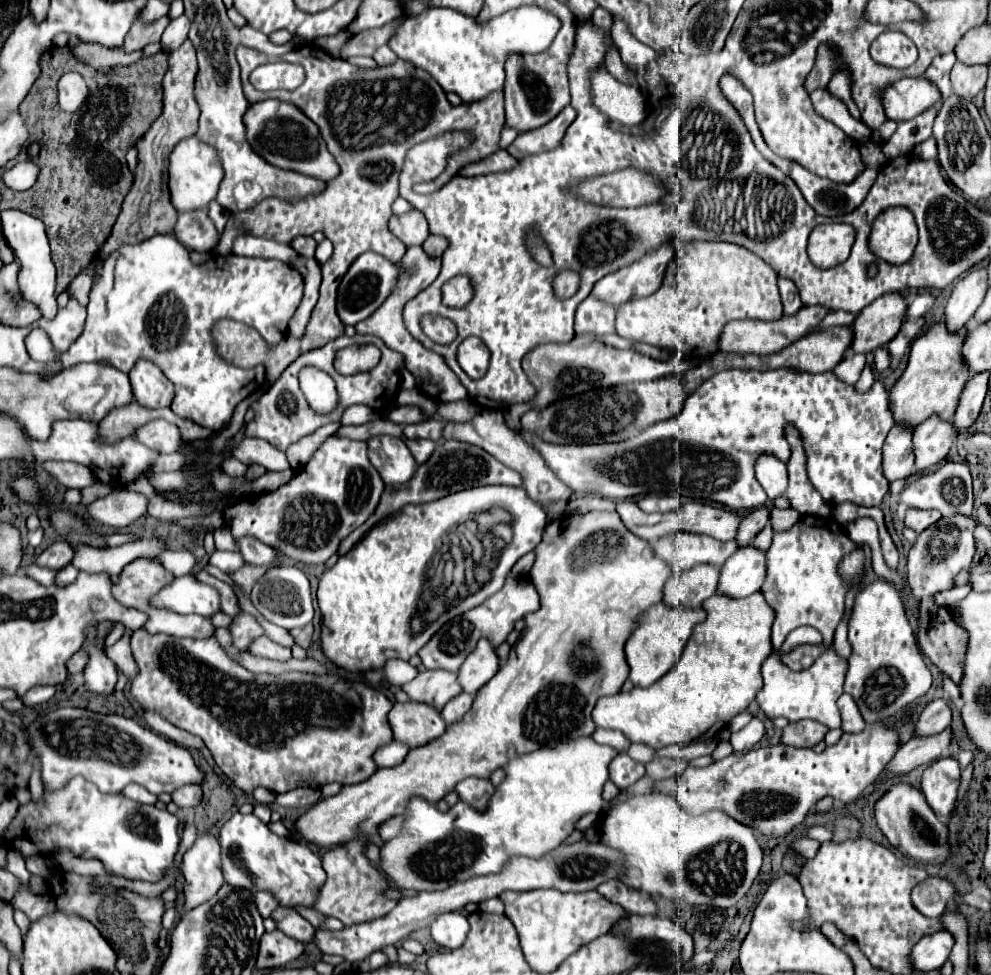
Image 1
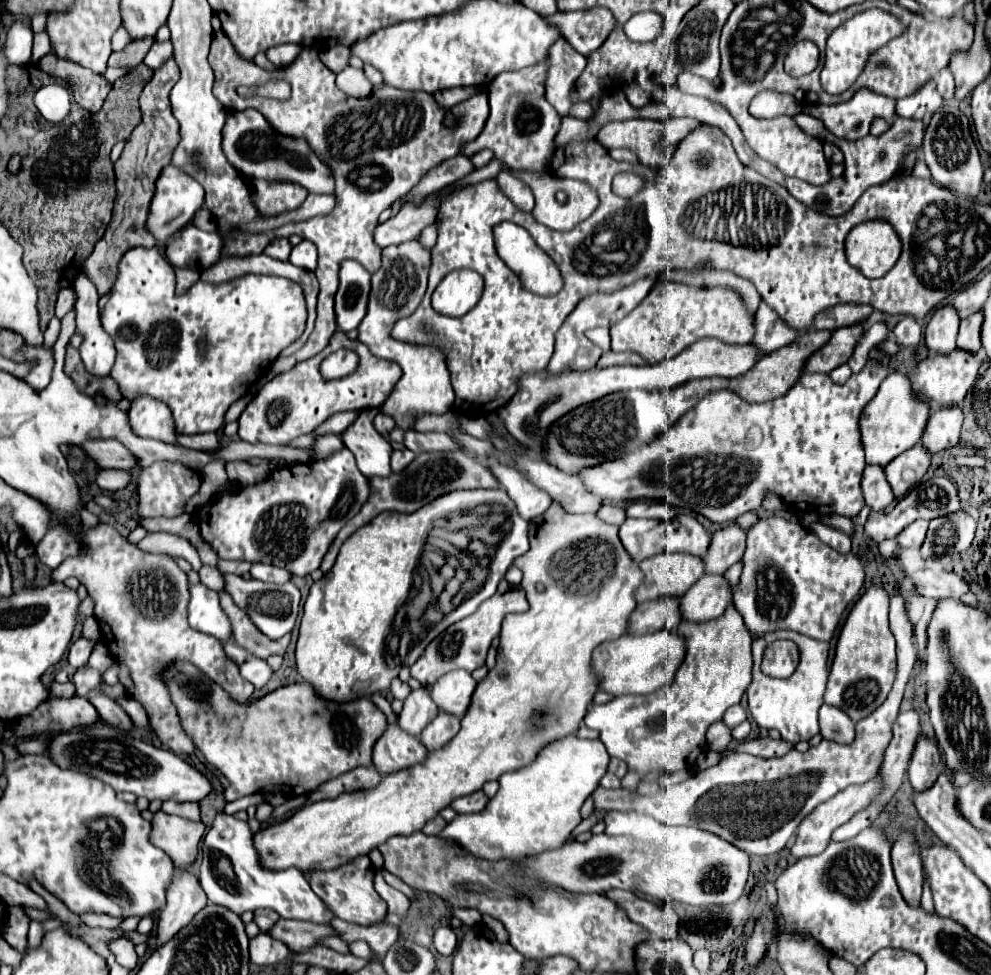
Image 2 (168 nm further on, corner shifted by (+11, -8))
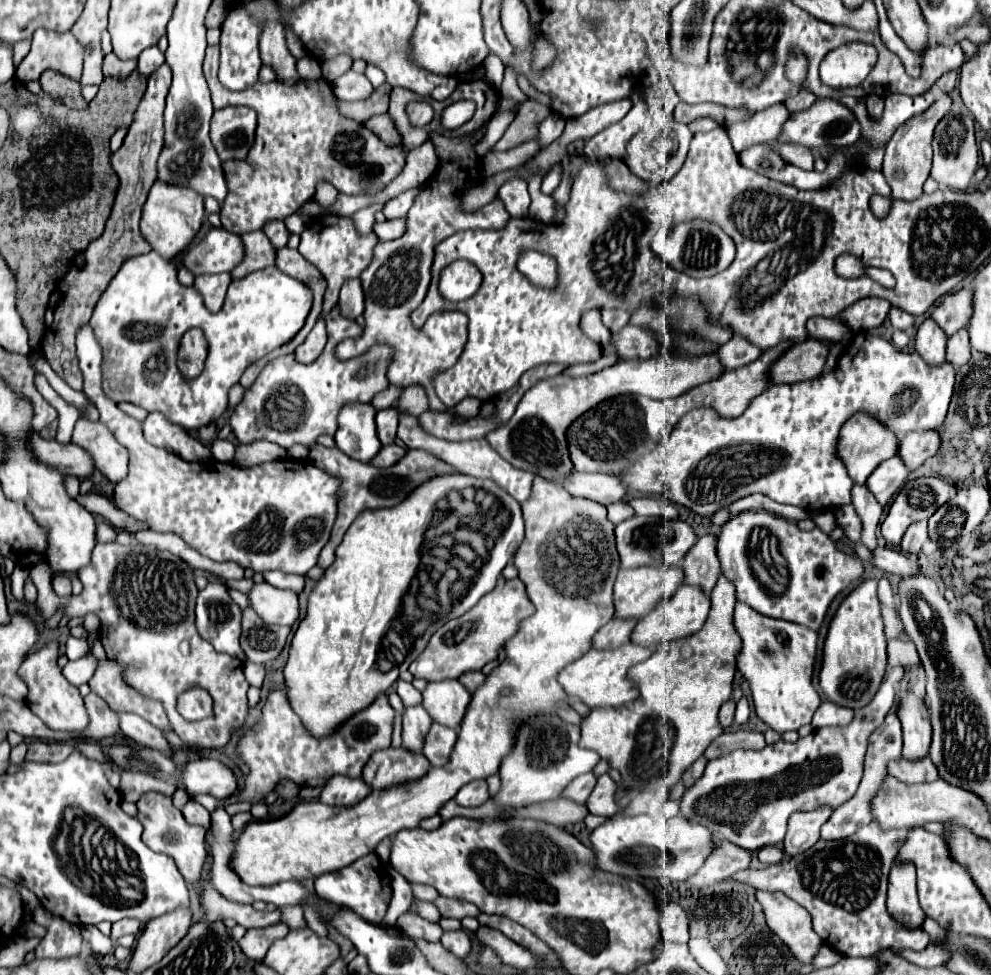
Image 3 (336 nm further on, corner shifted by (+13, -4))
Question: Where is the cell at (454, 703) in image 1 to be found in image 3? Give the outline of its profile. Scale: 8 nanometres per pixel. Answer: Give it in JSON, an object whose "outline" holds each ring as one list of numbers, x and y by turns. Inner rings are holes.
{"outline":[[439,722,431,724,431,730,425,736,423,754,431,762,431,766,443,766,453,750,453,744,457,740,457,730,443,726]]}

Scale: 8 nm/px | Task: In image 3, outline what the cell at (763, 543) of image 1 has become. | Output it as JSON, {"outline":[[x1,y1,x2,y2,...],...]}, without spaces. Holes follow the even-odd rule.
{"outline":[[725,576,711,590,711,614,703,628,687,638,665,642,657,646,657,652,635,666,631,666,631,678,637,680,639,698,621,708,593,708,581,722,581,746,595,750,601,758,609,760,611,768,617,768,623,776,623,786,631,792,643,788,653,788,659,794,667,794,669,788,681,778,681,774,705,752,713,738,717,738,723,728,719,726,717,712,721,704,731,698,731,684,737,670,737,656,741,652,741,638,733,624,735,608,735,586],[683,648,691,650,691,656,683,656]]}

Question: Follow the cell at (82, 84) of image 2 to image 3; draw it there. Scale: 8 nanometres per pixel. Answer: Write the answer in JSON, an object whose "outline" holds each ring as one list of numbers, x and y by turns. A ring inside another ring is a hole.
{"outline":[[45,70,39,78,41,88,51,96,61,96,63,104,71,108,87,108,89,102,81,96,81,84,69,76,59,74,57,70]]}

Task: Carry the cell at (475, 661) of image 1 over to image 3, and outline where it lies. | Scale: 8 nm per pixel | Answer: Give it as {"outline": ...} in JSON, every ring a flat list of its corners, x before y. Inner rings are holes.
{"outline":[[455,678,429,682,427,688,423,690,423,706,427,712,431,712,431,718,455,730,459,728,465,716,469,700,471,700,471,694]]}

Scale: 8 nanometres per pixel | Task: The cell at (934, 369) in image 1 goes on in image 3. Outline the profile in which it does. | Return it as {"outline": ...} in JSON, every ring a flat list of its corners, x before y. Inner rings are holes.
{"outline":[[855,412,841,428,839,434,839,458,843,458,849,476,857,484,865,484,867,476,887,458,895,456,899,450,899,438,895,432,891,432,887,426,883,426,877,418,873,418,867,412]]}

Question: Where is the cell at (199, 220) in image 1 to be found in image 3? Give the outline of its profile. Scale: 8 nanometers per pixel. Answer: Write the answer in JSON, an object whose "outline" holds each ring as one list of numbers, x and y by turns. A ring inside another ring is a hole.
{"outline":[[211,228,205,236,201,236,181,252,183,266,195,276,231,272,241,262,241,258,241,238,233,232,227,232,225,228]]}

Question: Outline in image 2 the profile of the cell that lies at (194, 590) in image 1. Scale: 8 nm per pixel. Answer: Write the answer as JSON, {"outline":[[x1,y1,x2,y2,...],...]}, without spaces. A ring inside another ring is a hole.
{"outline":[[203,584,191,586,189,592,191,592,189,602,191,628,217,638,221,644,229,642,233,632,229,626,229,618,223,614,223,608,219,604,219,594]]}

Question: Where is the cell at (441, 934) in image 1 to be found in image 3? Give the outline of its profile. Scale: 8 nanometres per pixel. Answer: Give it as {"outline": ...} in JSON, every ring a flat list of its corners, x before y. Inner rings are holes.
{"outline":[[447,930,441,936,441,944,445,950,453,952,457,958,465,958,471,950,471,940,463,930]]}

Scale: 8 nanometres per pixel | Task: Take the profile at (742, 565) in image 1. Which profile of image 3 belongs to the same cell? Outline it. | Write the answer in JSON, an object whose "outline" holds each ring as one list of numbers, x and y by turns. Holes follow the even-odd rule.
{"outline":[[681,586,671,598,663,600,659,604,659,608,655,608,651,614,647,614,645,618,639,620,639,624,635,626,635,630,631,634,631,640,639,642,639,644,647,644,647,646,657,646,667,640,691,636,697,630,701,630,701,626,707,620,709,610,711,610,711,598,705,594,705,590,701,586]]}

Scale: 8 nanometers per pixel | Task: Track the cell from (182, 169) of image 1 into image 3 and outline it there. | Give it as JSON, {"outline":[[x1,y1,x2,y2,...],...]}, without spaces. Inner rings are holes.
{"outline":[[157,180,151,186,149,198,147,198,145,208,143,208,141,234,145,236,145,240,153,246,153,250,157,254,161,254,163,258,171,260,199,232,203,214,205,214,205,210,203,210,203,196,199,192,195,192,189,186,179,186,179,184]]}

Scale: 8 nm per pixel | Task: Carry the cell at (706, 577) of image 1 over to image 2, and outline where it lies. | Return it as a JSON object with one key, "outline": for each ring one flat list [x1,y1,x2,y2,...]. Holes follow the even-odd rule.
{"outline":[[651,600,643,602,633,610,633,616,629,616,629,634,649,634,657,632,661,628,675,632,681,622,679,614,679,600]]}

